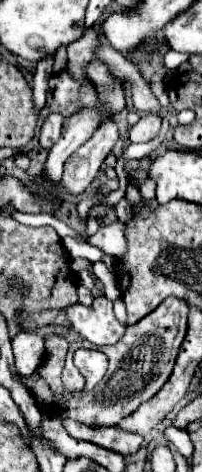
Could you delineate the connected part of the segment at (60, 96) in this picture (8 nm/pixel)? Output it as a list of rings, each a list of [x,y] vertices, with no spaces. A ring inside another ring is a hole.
[[[95,27],[85,29],[83,37],[79,41],[71,43],[71,47],[67,49],[69,59],[67,59],[65,69],[51,75],[51,79],[49,79],[49,95],[47,95],[47,105],[41,111],[43,115],[49,115],[51,111],[59,111],[63,117],[71,117],[71,115],[75,115],[83,109],[91,109],[95,105],[95,101],[97,101],[95,87],[89,81],[87,71],[85,71],[85,67],[95,59],[95,47],[99,47],[99,33],[97,33]]]

